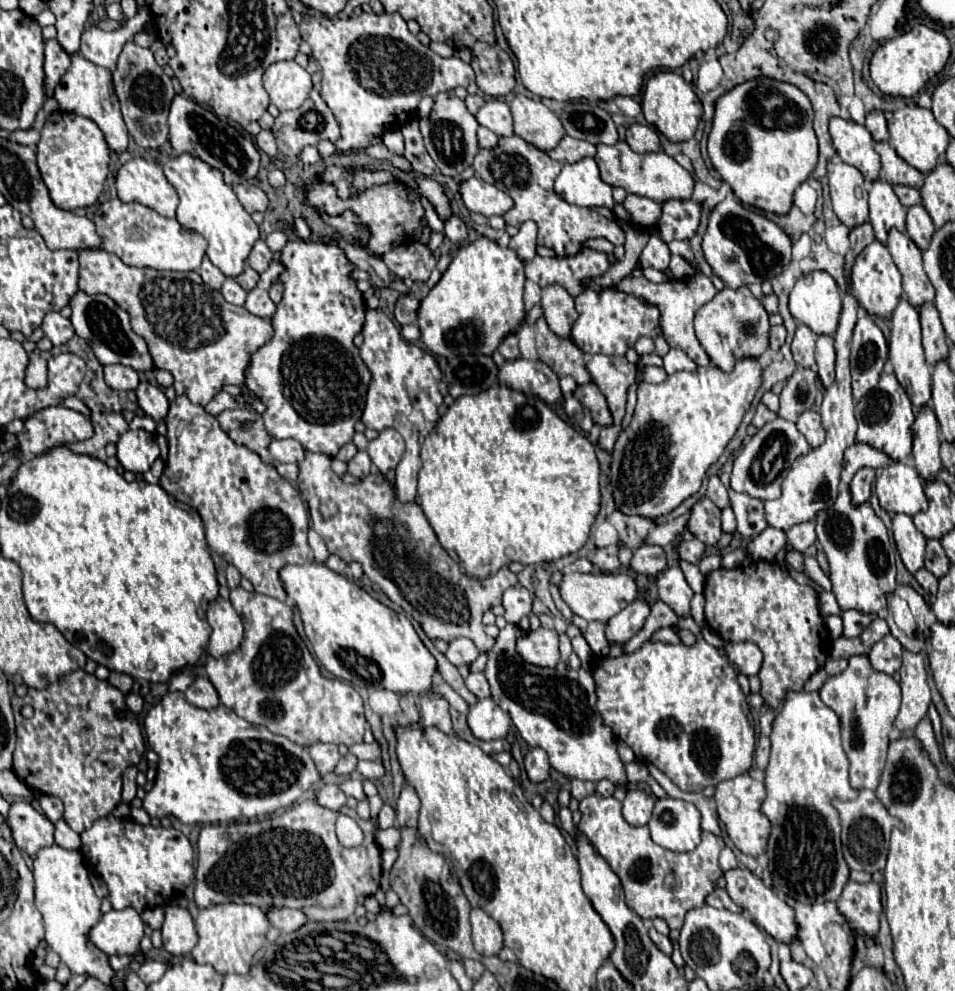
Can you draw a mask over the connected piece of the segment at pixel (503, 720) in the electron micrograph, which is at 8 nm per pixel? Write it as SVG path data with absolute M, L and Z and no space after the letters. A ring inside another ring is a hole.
M490 697L480 699L476 705L470 707L466 723L476 739L492 741L492 739L504 739L510 729L510 717L504 713Z

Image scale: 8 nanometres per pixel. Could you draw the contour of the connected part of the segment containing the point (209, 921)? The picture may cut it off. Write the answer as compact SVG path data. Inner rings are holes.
M224 903L224 905L212 905L208 909L202 909L196 917L196 933L198 943L192 949L192 957L196 963L210 963L220 973L248 973L250 961L254 953L264 947L266 933L268 933L270 921L266 913L248 903Z

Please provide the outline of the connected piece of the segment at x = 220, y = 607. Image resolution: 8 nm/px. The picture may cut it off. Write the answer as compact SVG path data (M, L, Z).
M216 597L214 601L210 601L206 619L212 627L208 653L212 657L222 657L226 653L232 653L242 641L244 627L242 627L242 619L238 617L230 601L222 597Z

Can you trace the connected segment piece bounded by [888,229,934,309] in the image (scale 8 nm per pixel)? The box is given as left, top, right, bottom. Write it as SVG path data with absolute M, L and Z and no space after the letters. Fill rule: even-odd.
M892 229L888 235L888 249L898 271L902 273L904 295L910 305L920 309L926 301L932 301L934 287L922 269L922 251L916 243L906 233Z

